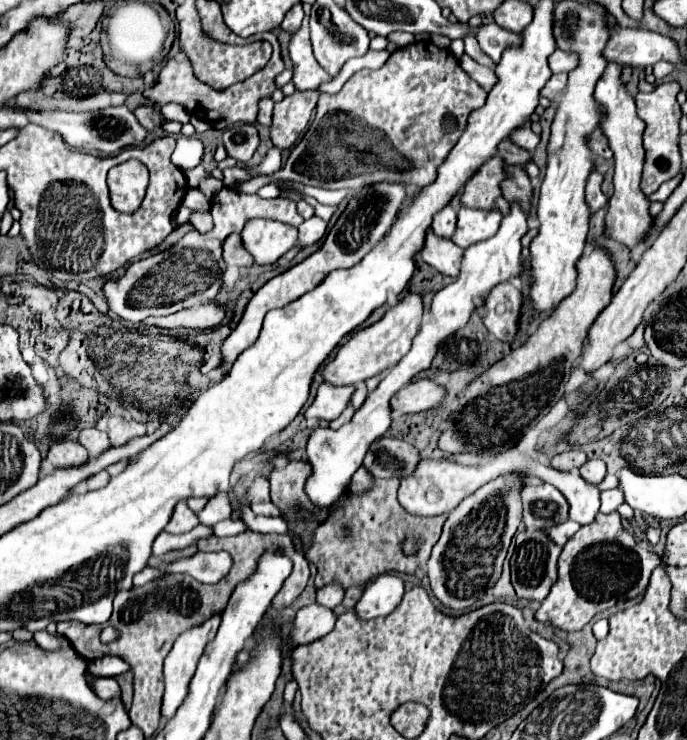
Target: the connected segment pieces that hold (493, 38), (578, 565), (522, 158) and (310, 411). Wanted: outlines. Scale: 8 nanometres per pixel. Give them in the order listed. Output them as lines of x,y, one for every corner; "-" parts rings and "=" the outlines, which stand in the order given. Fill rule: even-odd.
494,21
490,23
482,23
476,29
476,39
480,43
480,47
484,49
486,55
490,55
496,63
500,61
500,55
504,53
506,47
516,47
522,43
522,35
520,33
512,33
500,25
496,25
=
598,513
594,523
584,525
564,545
558,559
558,581
536,611
536,619
564,631
578,631
594,615
644,593
650,573
662,565
660,559
658,553
644,549
634,541
634,537
622,527
618,513
=
506,139
504,143
500,143
498,155
500,155
508,165
520,165
520,167
524,167
524,165
532,159
532,155
530,155
526,149
518,147
518,145
512,143
510,139
=
322,383
318,387
318,395
314,403
306,409
304,415
334,421
350,405
352,393
354,393
354,387
338,387
332,383

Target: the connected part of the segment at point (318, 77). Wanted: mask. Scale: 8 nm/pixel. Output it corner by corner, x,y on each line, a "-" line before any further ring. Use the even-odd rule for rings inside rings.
304,17
298,33
292,35
290,41
290,59
294,61
294,85
298,91
318,89
322,83
328,83
332,77
318,65
310,45
310,29
308,17

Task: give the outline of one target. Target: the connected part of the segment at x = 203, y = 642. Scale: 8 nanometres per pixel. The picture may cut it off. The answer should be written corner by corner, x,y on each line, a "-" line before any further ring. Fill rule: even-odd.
214,615
204,625
182,633
174,641
170,655
164,659
164,683
166,683
164,705
162,705
164,719
172,719
178,707
184,703
192,675
196,673
198,659
202,657
206,645
216,637
218,625
220,625
220,615

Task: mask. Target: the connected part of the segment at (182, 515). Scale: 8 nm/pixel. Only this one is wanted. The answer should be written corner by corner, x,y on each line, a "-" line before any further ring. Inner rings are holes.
180,501
178,505
176,505
176,509
174,509
174,515
172,515
172,519
170,519
170,523
166,525
166,529
164,531
168,531
168,533
186,533
186,531
190,531
190,529
194,529
198,525
198,517
196,517
196,513
192,513
190,509
188,509
188,505
186,505
186,501

